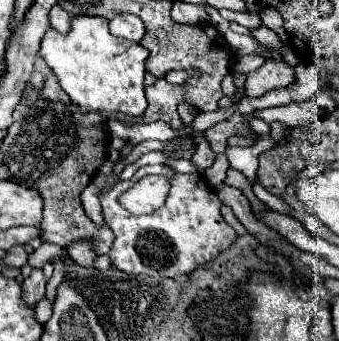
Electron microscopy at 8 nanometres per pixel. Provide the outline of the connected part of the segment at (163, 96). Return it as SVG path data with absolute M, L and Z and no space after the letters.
M164 78L156 80L154 86L146 88L146 98L148 98L148 110L140 116L140 118L132 118L132 116L118 116L120 122L126 124L146 124L146 122L154 122L154 120L162 120L166 124L170 124L174 130L182 128L182 120L176 112L178 102L184 102L184 88L172 86L168 84Z

